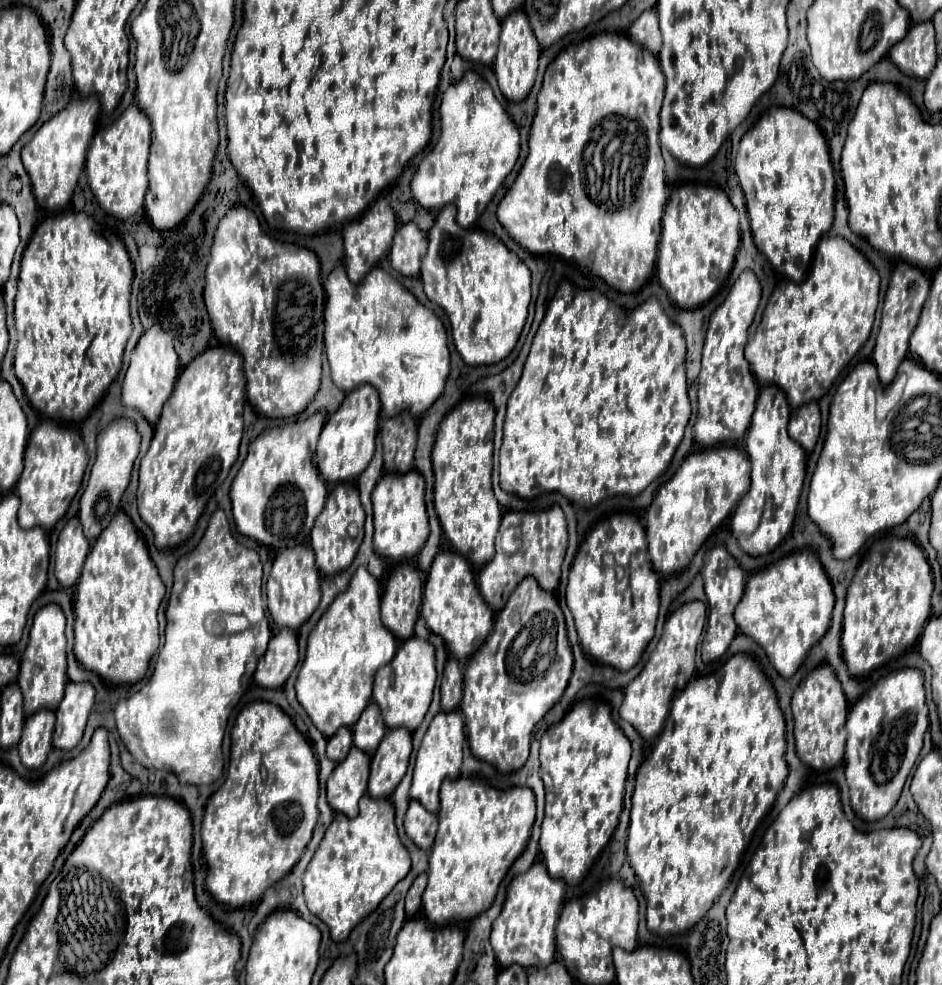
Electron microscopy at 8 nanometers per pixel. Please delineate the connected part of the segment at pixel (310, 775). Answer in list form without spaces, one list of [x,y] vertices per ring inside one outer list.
[[[253,701],[245,705],[231,731],[231,765],[227,783],[207,801],[201,827],[203,853],[209,865],[205,885],[213,899],[229,907],[253,905],[263,897],[267,887],[285,877],[299,861],[313,835],[319,815],[317,799],[317,759],[291,717],[269,701]]]

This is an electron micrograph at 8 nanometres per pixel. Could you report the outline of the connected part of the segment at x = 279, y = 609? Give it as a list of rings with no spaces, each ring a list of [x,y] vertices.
[[[297,545],[293,549],[283,549],[275,557],[273,569],[267,581],[267,607],[273,621],[279,627],[293,627],[293,631],[297,631],[303,625],[303,621],[307,621],[311,613],[319,607],[319,601],[321,601],[319,581],[321,581],[321,573],[315,563],[315,555],[311,547]]]

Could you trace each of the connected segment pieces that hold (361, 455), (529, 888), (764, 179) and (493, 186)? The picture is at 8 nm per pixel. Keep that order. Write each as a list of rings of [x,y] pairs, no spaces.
[[[361,385],[345,395],[339,409],[327,419],[317,445],[317,467],[325,481],[355,481],[365,471],[375,453],[379,411],[379,395],[371,385]]]
[[[533,863],[527,873],[513,877],[501,915],[493,923],[491,945],[501,967],[519,963],[521,967],[545,967],[555,959],[555,925],[563,905],[565,883],[553,879],[543,863]]]
[[[771,107],[743,135],[735,159],[735,173],[747,199],[747,213],[757,249],[787,279],[799,283],[809,273],[809,263],[819,239],[831,229],[835,205],[835,173],[831,167],[829,147],[819,127],[789,107]]]
[[[467,71],[443,93],[439,113],[441,135],[419,163],[411,179],[411,191],[417,203],[429,211],[439,211],[453,203],[457,207],[457,223],[469,229],[515,167],[519,157],[519,131],[495,99],[491,85],[473,71]]]

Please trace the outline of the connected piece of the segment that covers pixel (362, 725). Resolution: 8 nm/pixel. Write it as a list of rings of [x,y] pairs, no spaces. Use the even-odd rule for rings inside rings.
[[[369,703],[369,707],[361,713],[359,721],[353,725],[353,745],[357,745],[361,751],[373,755],[377,745],[381,743],[385,735],[385,723],[381,719],[381,711],[377,703]]]

